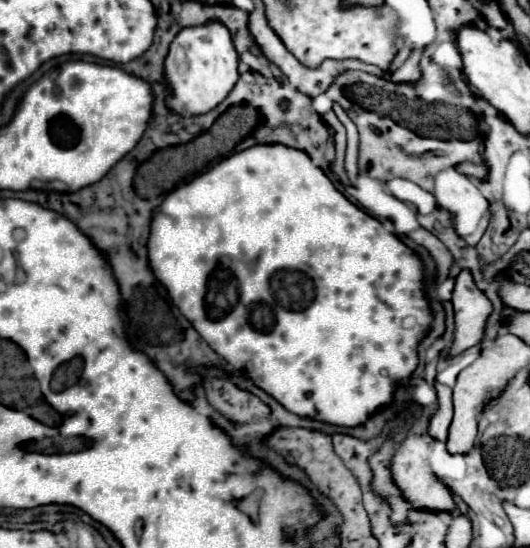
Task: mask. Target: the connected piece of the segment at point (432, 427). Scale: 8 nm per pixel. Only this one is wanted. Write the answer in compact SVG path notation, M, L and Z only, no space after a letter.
M435 384L437 388L437 396L439 396L439 410L433 414L431 422L429 422L429 434L435 440L447 442L449 436L449 426L453 422L453 390L445 384Z

